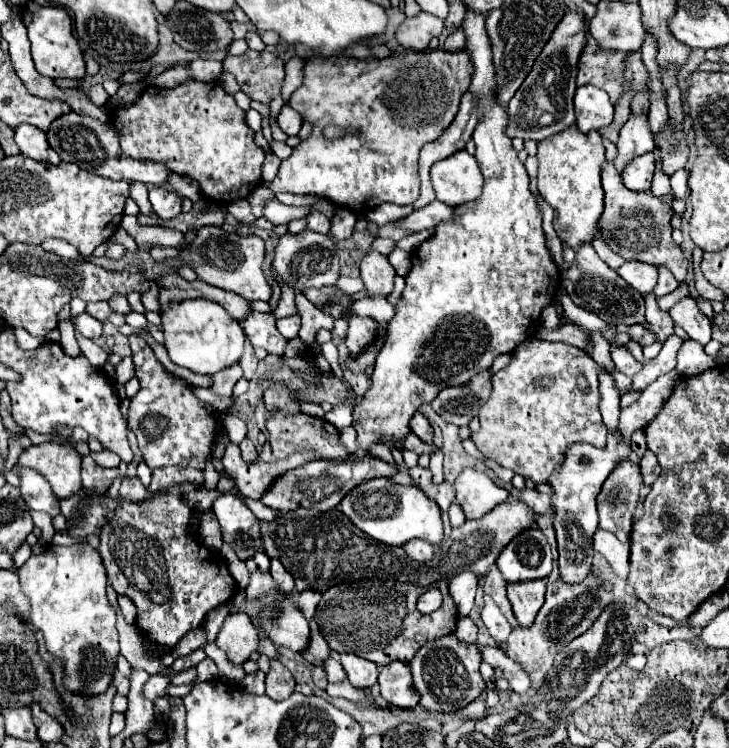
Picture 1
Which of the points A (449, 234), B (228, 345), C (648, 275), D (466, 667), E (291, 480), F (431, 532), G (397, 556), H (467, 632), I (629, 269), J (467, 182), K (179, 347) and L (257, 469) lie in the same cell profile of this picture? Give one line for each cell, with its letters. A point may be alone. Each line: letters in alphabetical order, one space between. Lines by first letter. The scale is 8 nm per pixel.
A
B K
C I
D
E
F
G
H
J
L

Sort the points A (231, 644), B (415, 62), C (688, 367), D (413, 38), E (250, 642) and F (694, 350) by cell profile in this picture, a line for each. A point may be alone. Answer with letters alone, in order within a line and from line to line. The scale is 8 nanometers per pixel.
A E
B
C F
D

